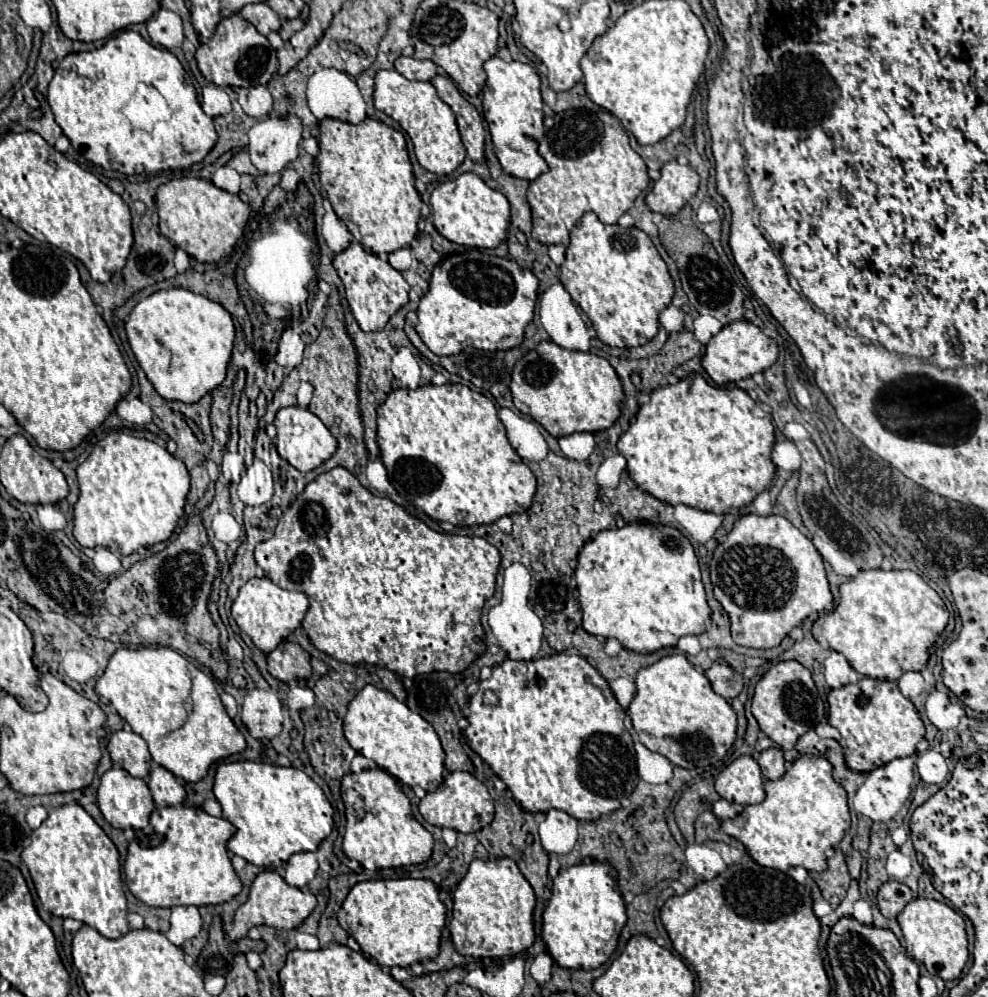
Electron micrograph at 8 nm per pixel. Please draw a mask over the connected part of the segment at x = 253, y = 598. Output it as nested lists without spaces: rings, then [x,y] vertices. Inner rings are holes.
[[[268,577],[250,579],[240,587],[238,597],[232,603],[232,617],[236,625],[252,639],[252,643],[262,651],[270,653],[276,645],[286,639],[296,627],[300,627],[308,611],[308,597],[302,591],[288,591],[272,583]]]

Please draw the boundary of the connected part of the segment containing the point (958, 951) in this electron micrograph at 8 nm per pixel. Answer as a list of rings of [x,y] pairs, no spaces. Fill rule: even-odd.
[[[914,897],[896,919],[906,939],[906,951],[914,961],[924,963],[930,975],[938,975],[944,981],[954,981],[960,977],[968,961],[968,939],[960,913],[936,899]]]

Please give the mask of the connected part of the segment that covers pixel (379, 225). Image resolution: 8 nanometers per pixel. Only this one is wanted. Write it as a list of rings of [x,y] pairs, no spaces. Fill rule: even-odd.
[[[370,117],[358,125],[340,119],[322,119],[318,131],[320,155],[316,157],[316,167],[320,185],[354,239],[376,255],[408,247],[418,233],[416,223],[422,199],[414,187],[414,173],[402,133]]]

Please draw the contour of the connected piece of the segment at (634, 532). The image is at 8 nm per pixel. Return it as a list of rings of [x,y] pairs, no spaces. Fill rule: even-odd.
[[[636,523],[600,531],[580,549],[574,577],[580,593],[584,629],[596,637],[614,637],[624,649],[636,653],[652,653],[662,647],[674,647],[682,635],[700,635],[706,627],[706,619],[710,617],[698,559],[690,541],[674,527]]]

